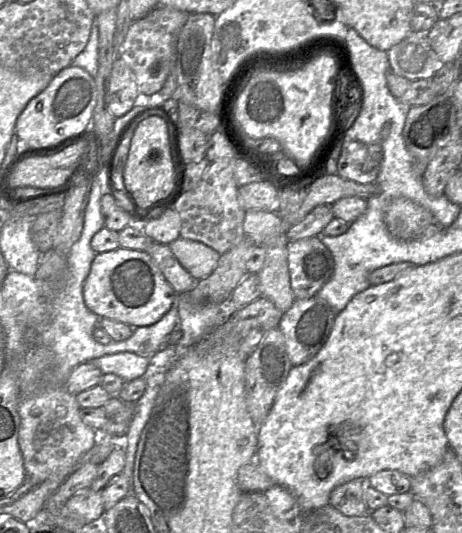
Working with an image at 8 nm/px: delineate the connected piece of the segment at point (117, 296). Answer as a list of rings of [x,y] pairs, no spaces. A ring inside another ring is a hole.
[[[123,247],[97,253],[83,284],[84,302],[93,313],[133,328],[159,321],[170,310],[177,295],[146,251]]]

